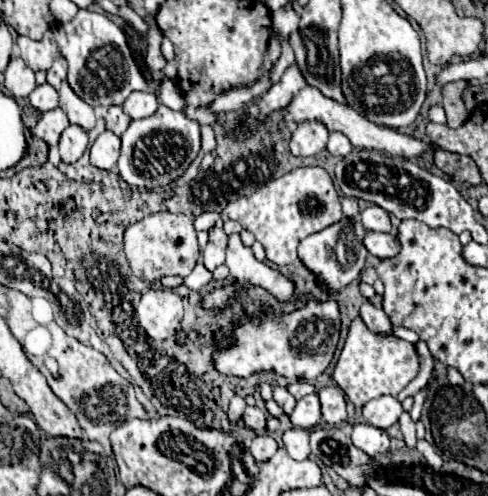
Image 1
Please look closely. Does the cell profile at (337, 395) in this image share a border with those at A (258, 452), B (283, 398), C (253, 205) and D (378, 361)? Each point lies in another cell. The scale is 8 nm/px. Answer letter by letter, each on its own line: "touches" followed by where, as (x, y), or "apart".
A: apart
B: apart
C: apart
D: touches (340, 388)

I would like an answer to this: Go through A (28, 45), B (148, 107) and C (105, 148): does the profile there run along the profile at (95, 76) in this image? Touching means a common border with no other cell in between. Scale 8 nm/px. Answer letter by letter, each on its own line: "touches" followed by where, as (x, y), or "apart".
A: touches (56, 42)
B: touches (127, 97)
C: apart

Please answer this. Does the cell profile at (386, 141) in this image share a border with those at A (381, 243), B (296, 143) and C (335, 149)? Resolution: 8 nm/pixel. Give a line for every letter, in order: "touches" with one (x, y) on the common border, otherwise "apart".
A: apart
B: touches (317, 121)
C: touches (345, 137)

